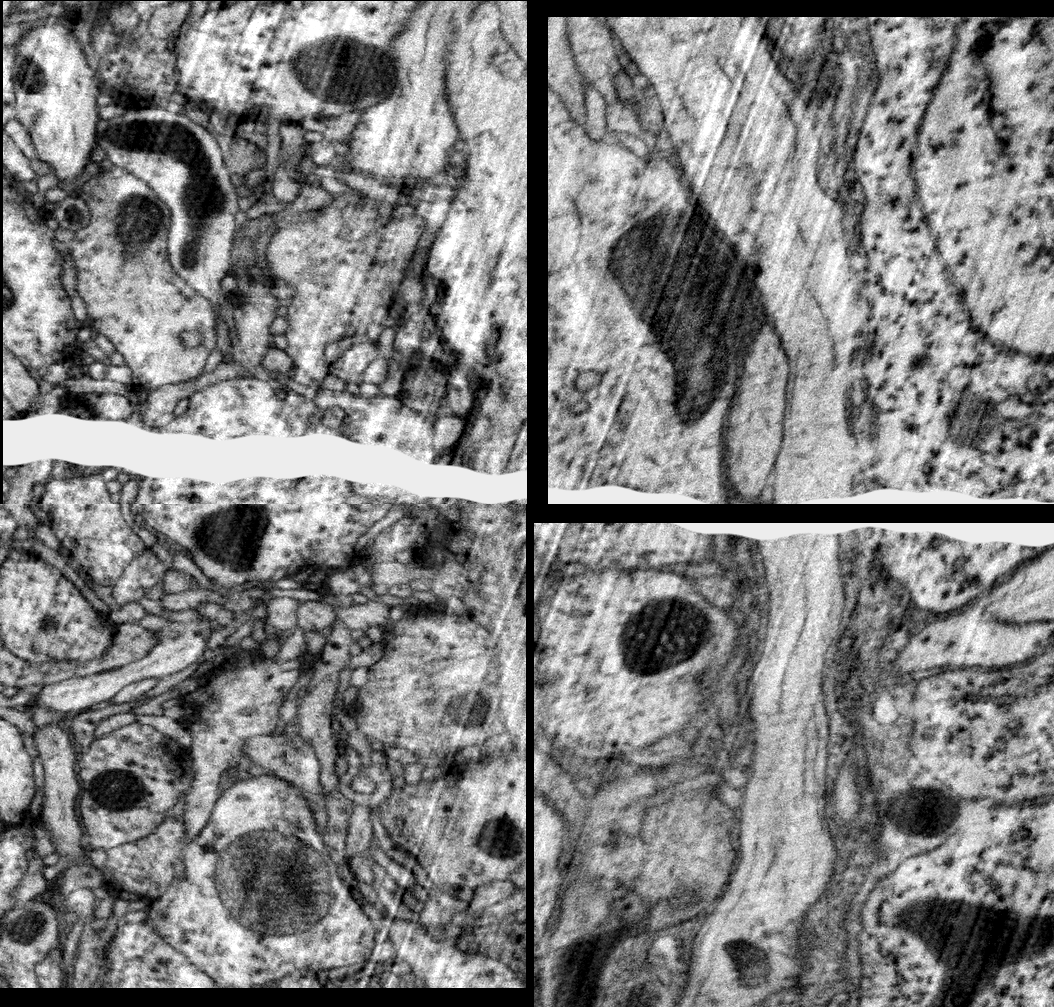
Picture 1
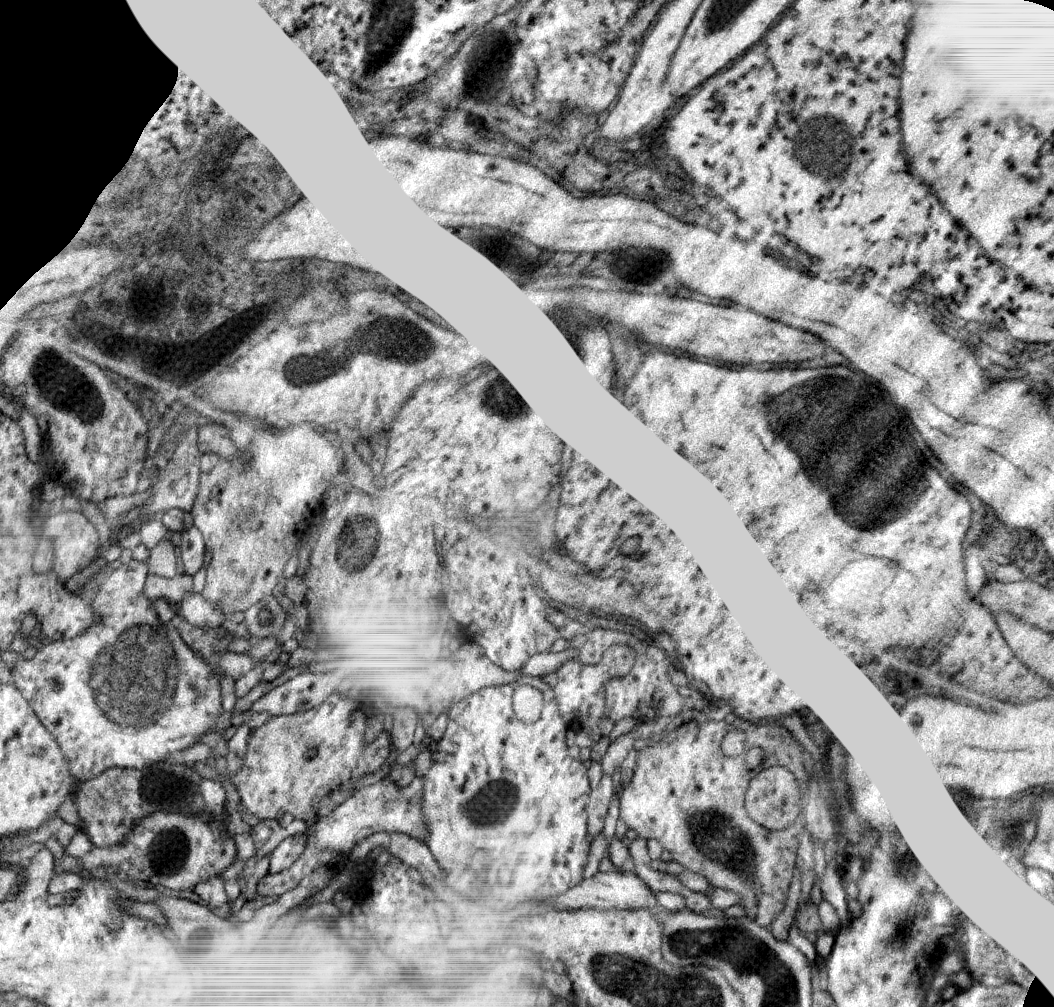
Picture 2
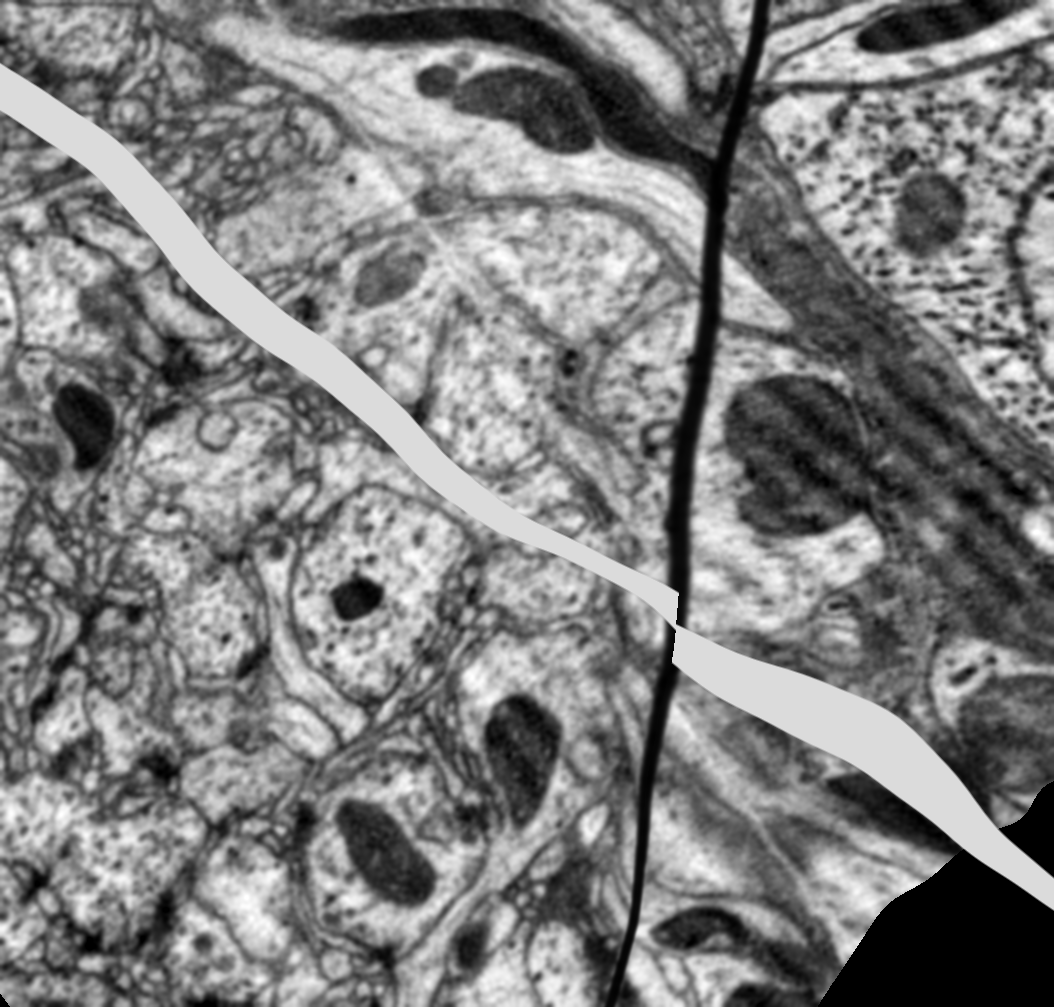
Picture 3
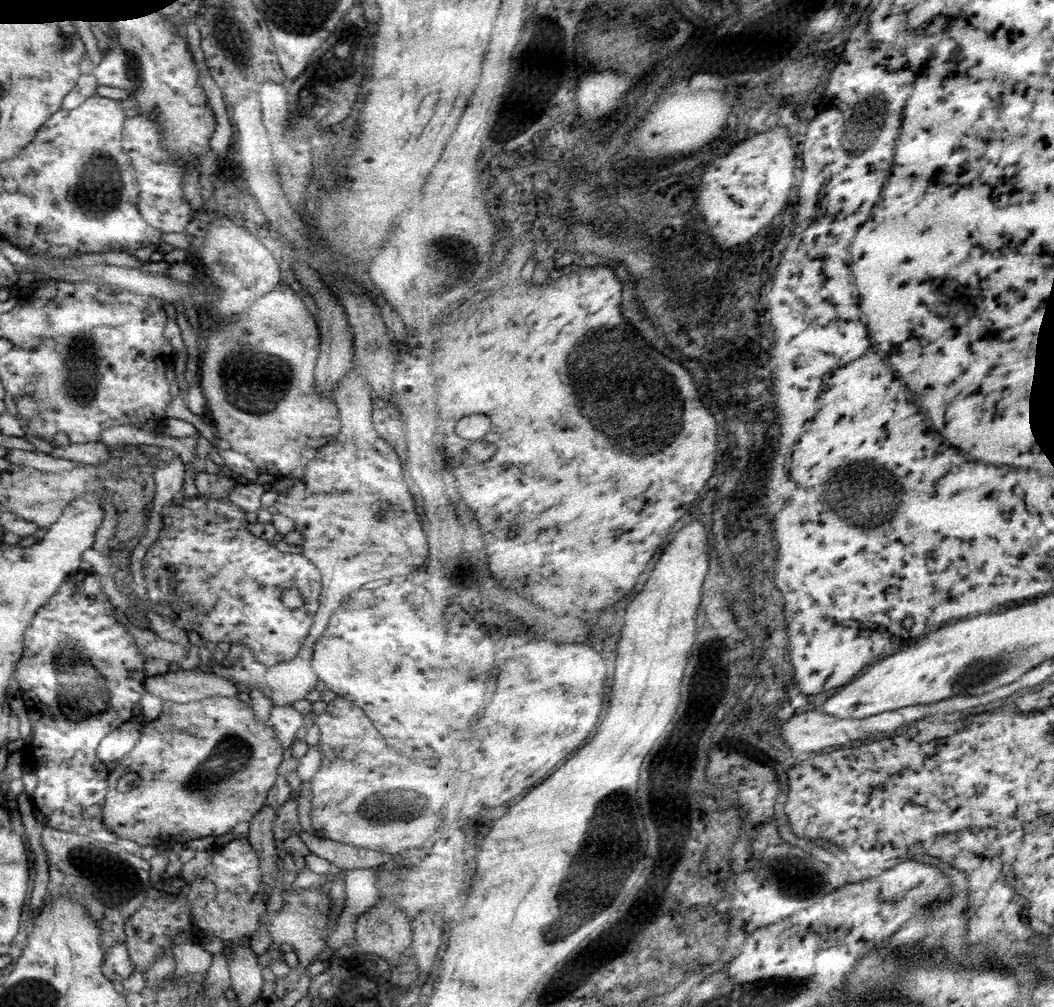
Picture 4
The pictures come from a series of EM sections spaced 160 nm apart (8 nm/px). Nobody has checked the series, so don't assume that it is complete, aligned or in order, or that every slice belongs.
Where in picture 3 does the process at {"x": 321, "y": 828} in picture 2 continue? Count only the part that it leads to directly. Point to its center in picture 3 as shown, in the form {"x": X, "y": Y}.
{"x": 272, "y": 561}

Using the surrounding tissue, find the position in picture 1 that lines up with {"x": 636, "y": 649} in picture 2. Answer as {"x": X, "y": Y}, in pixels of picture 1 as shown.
{"x": 459, "y": 394}

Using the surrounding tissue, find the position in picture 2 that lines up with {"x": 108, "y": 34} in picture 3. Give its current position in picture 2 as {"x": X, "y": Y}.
{"x": 9, "y": 473}

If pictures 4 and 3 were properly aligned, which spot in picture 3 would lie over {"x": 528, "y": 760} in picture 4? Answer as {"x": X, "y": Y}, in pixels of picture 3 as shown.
{"x": 530, "y": 229}

